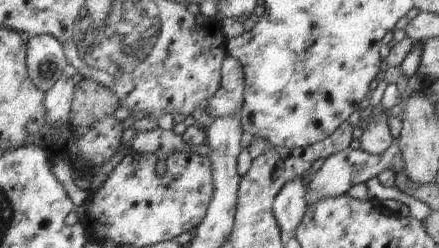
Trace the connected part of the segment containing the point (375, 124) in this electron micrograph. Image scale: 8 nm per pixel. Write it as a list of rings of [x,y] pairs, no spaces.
[[[377,105],[369,109],[370,121],[366,123],[364,132],[360,137],[360,148],[372,155],[378,155],[385,152],[394,142],[391,137],[391,131],[388,127],[388,115],[385,110]]]

